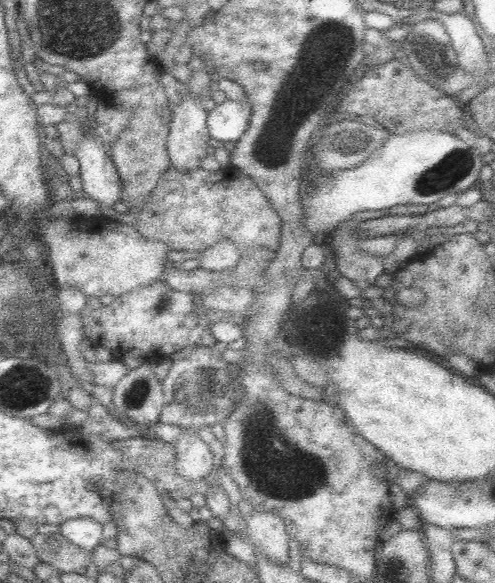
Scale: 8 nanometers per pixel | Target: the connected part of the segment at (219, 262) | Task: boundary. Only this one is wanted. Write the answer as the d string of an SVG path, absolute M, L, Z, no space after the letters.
M222 239L200 253L199 267L221 272L232 270L240 261L241 253L231 239Z

